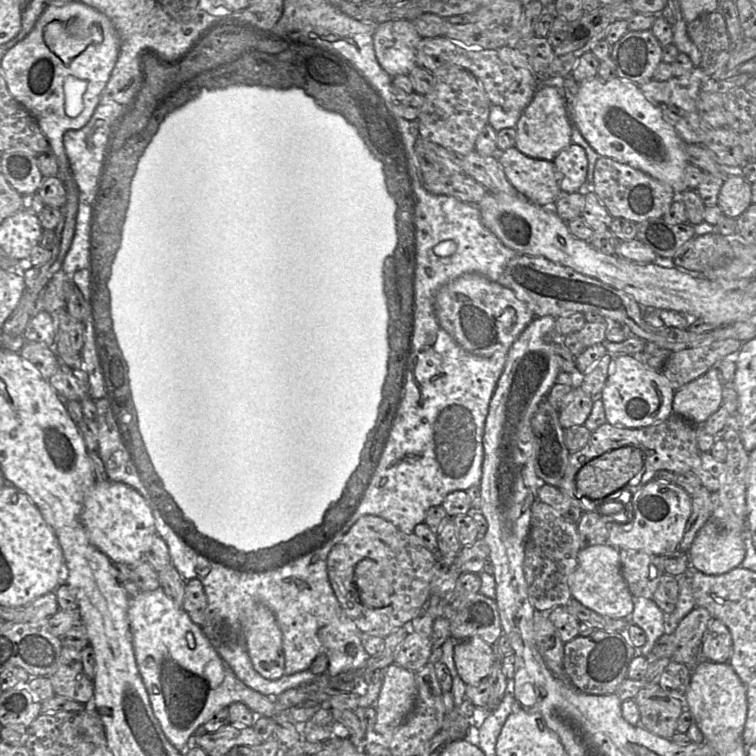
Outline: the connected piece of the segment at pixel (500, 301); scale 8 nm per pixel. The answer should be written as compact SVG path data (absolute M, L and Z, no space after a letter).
M476 273L464 274L441 287L435 299L435 311L442 328L464 350L484 358L507 354L536 317L510 288Z

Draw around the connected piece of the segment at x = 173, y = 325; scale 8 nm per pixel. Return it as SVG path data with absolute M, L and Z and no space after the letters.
M233 86L203 92L197 99L172 112L165 119L139 160L131 185L130 203L123 227L121 247L113 263L112 276L108 283L111 292L112 319L119 346L129 366L132 395L146 449L166 490L201 533L242 551L248 552L269 547L318 524L327 506L340 496L347 479L358 465L367 434L375 424L381 401L381 389L387 372L388 309L383 290L382 265L384 259L392 253L397 244L395 211L396 204L387 191L382 163L371 154L355 127L341 115L320 109L299 89L274 90Z

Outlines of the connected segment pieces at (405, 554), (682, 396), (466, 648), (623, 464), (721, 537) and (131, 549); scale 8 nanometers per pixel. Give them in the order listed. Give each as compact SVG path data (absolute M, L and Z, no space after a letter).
M364 515L327 557L327 575L345 614L361 633L387 637L410 622L427 605L436 560L414 533L406 534L391 522Z
M717 367L675 391L673 413L696 425L704 424L722 405L724 382Z
M479 637L459 641L454 648L454 662L464 683L477 685L492 671L495 662L492 645Z
M634 446L607 452L587 463L576 476L576 486L583 496L605 499L633 479L644 465L644 453Z
M708 521L696 535L688 552L690 568L720 575L741 566L746 555L742 533L722 529Z
M113 481L95 483L89 490L81 513L81 522L90 541L112 562L132 566L144 560L156 535L155 519L142 498L132 487Z

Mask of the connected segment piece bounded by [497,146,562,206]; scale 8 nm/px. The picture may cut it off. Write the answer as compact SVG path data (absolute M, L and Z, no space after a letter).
M515 146L499 151L497 159L509 182L530 202L545 206L562 194L552 161L530 158Z

